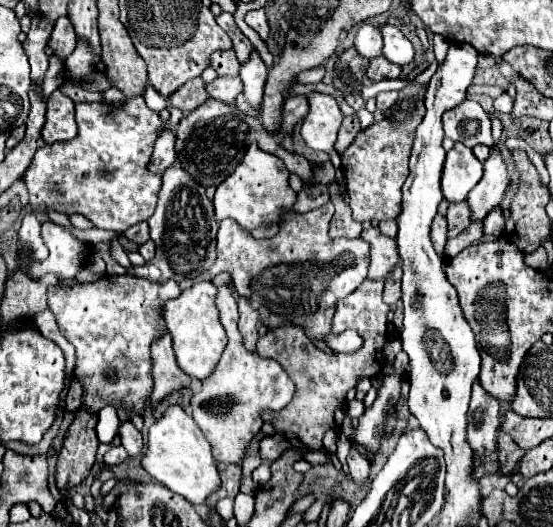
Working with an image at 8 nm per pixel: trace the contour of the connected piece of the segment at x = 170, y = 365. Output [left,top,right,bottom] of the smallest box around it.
[150,332,190,404]

